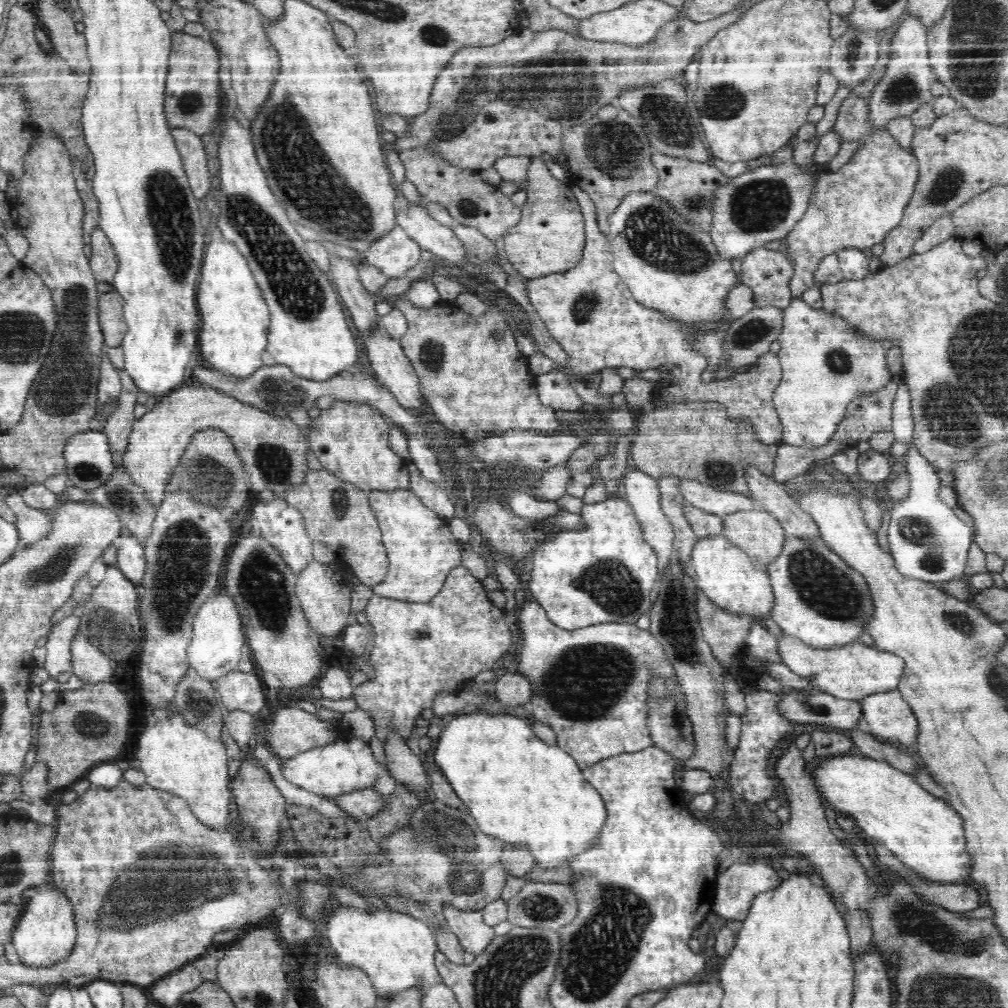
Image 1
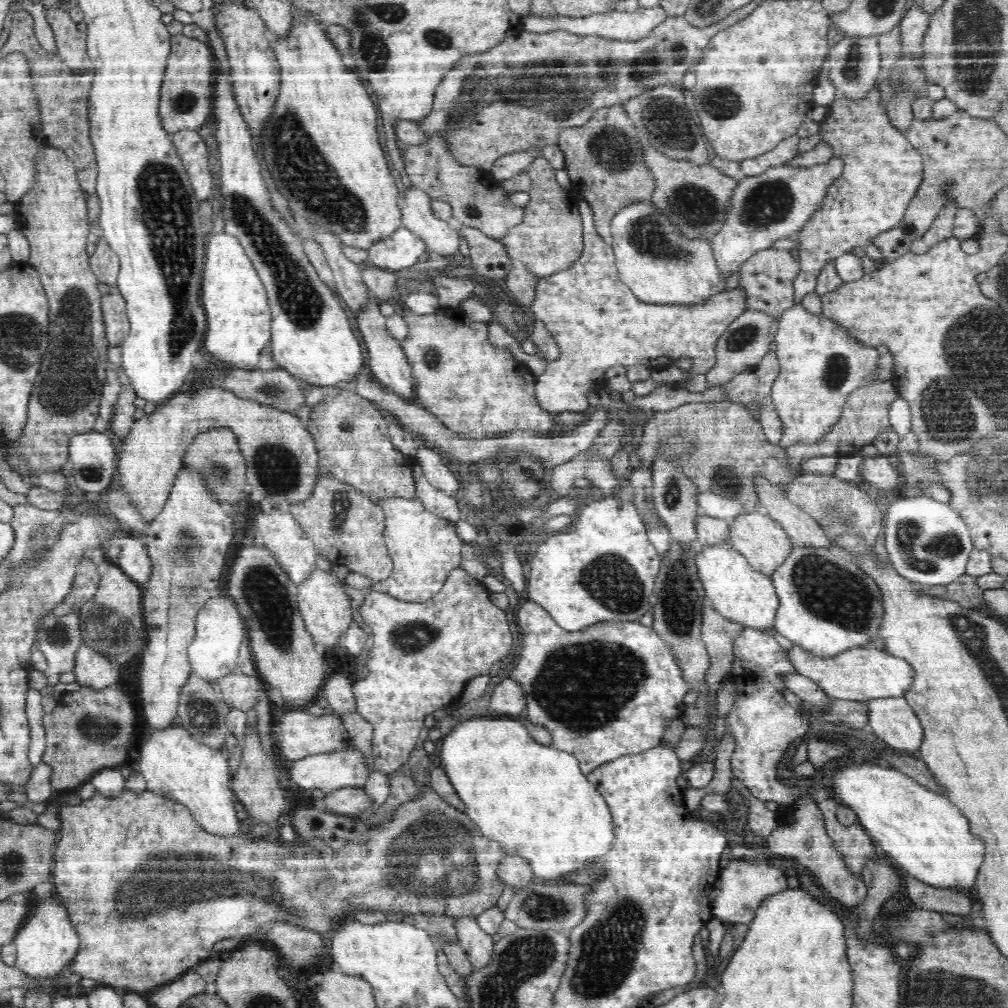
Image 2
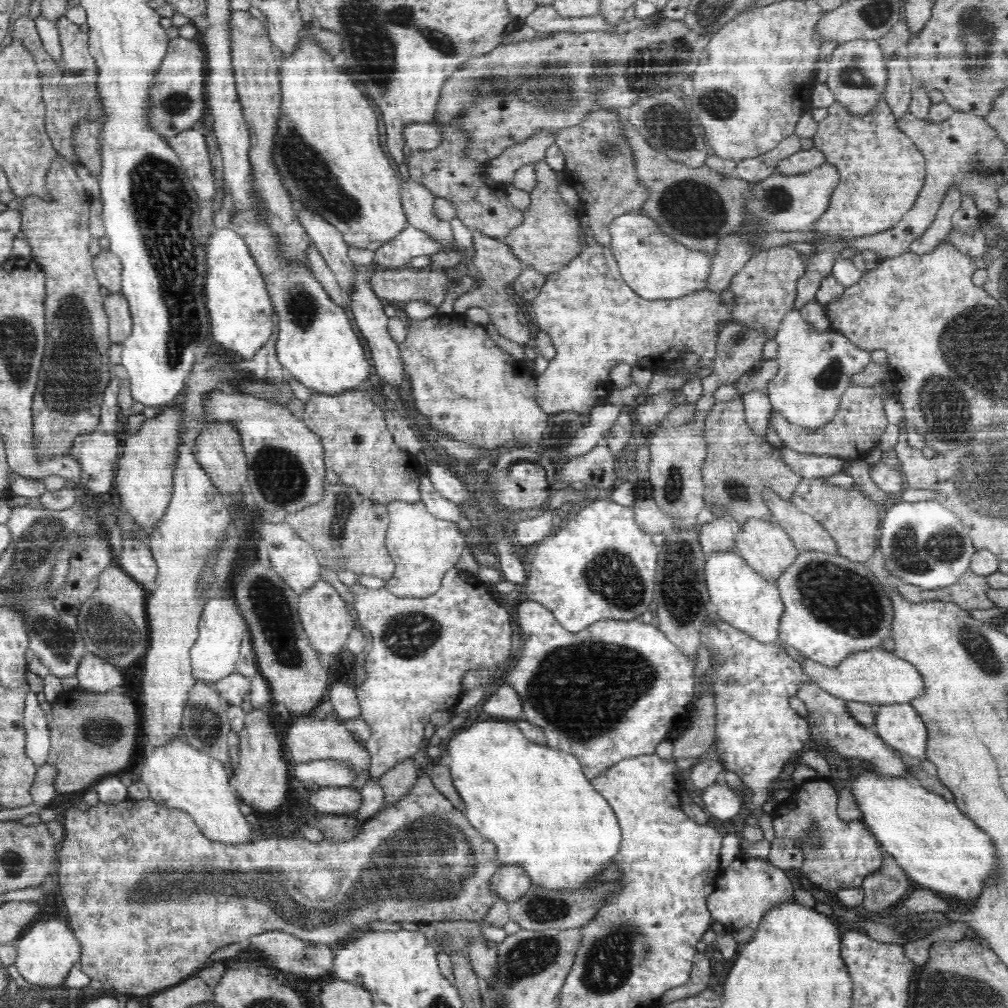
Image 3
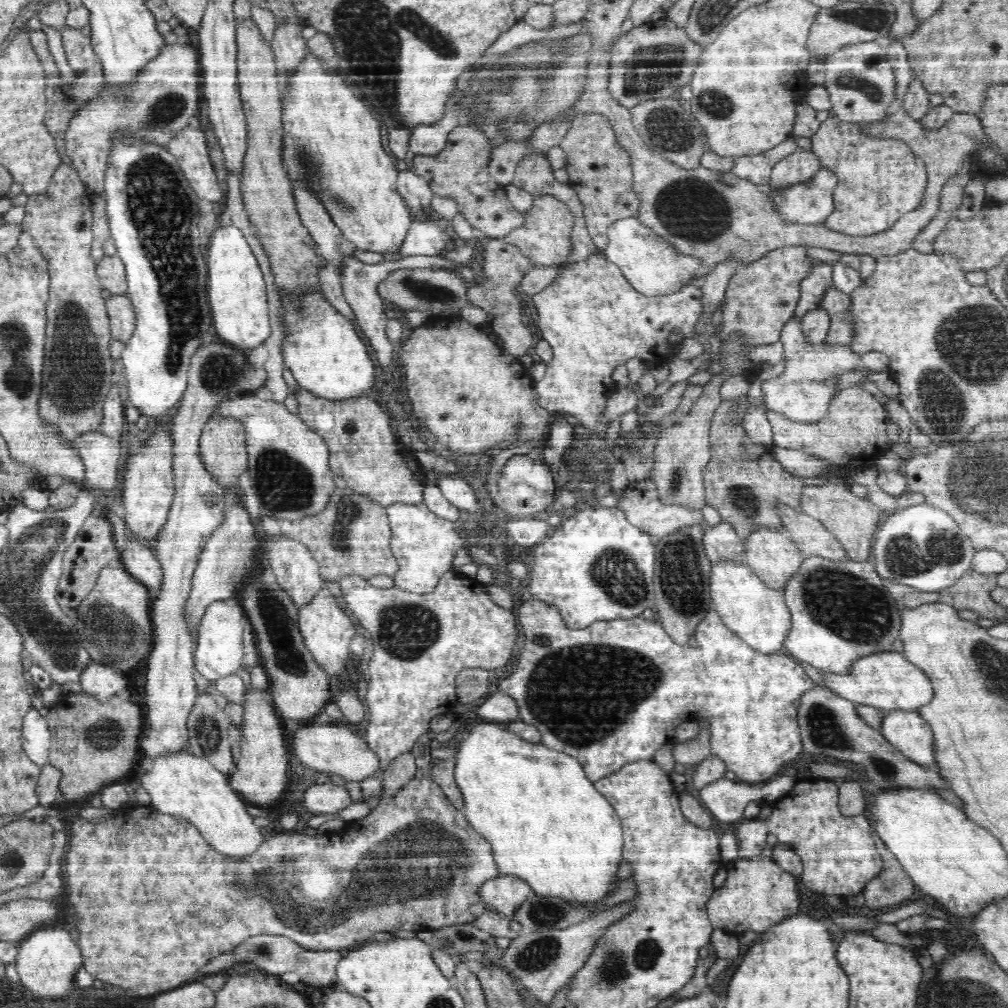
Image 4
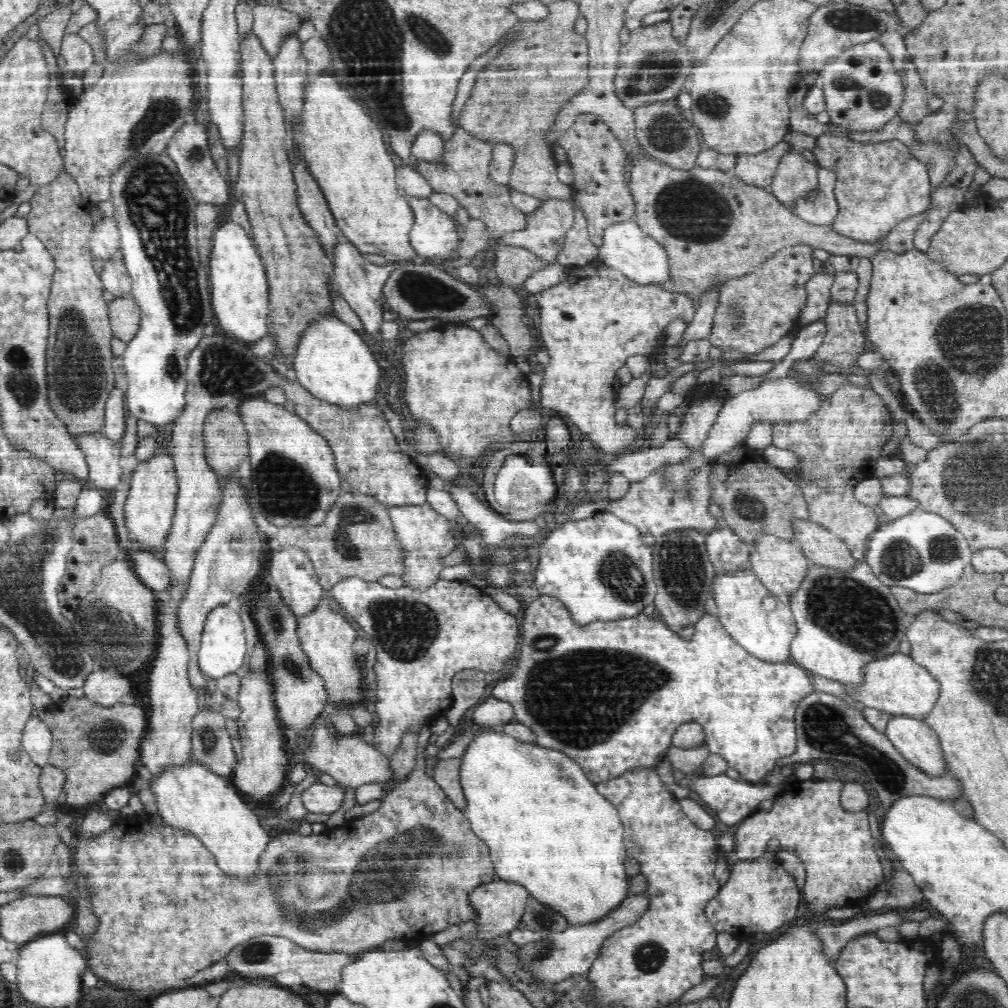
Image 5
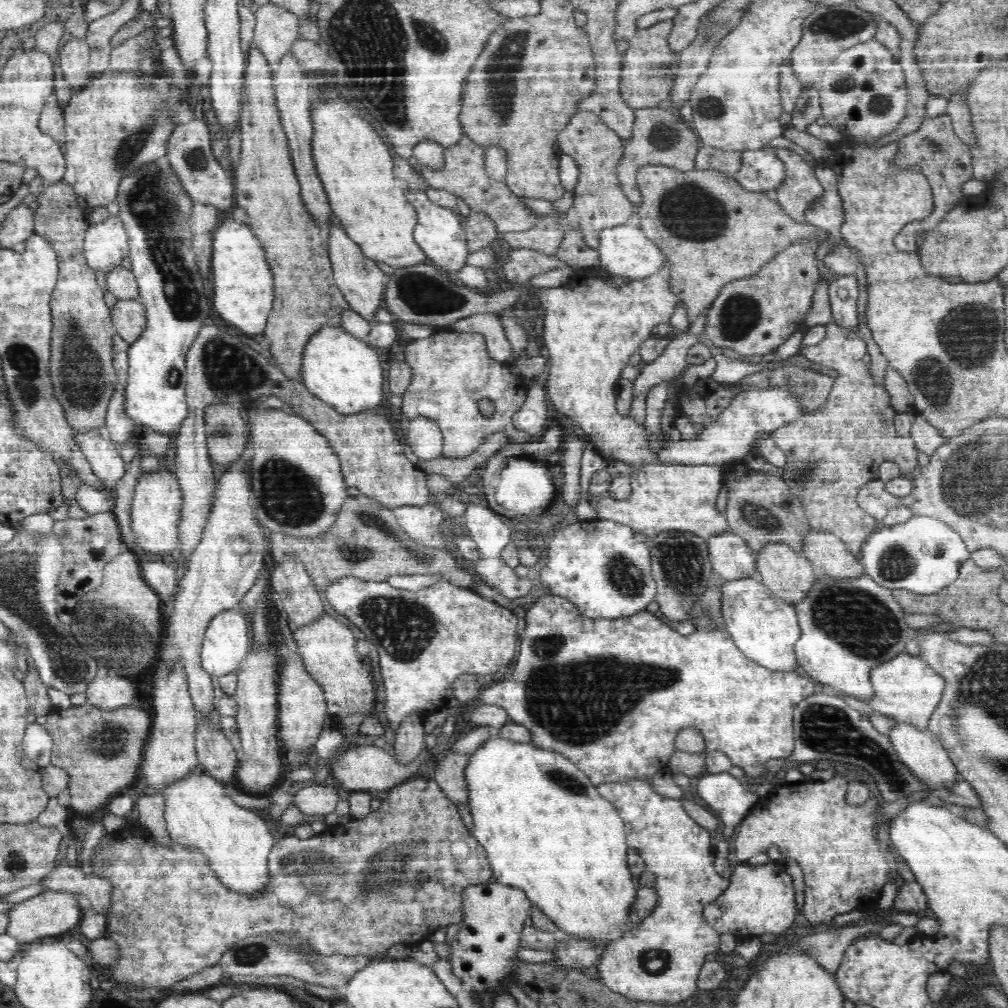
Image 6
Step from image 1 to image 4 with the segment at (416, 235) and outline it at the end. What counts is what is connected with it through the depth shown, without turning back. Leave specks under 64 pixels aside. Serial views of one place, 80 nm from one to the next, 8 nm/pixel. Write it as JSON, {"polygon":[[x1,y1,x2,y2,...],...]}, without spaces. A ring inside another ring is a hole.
{"polygon":[[408,169,399,172,397,189,412,215,418,207,430,206,435,195,426,179]]}

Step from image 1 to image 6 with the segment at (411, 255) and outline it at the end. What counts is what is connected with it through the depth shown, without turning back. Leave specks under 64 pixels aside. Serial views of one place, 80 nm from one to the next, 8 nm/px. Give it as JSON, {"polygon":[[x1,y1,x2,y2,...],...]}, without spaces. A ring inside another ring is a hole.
{"polygon":[[408,187,405,191,408,202,417,210,417,225,413,230,414,240,425,252,426,258,432,260,432,264,442,266,448,272,462,270,466,264,466,257,469,256,469,247,462,222,458,220,456,212,452,212,449,207,438,206,438,203,432,202,426,191,412,189]]}

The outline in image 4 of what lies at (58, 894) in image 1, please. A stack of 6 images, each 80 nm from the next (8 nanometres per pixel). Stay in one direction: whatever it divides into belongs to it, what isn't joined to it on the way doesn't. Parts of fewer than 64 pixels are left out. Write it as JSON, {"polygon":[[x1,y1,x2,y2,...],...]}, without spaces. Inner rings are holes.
{"polygon":[[55,925,40,928,32,932,24,941,21,941,18,949,18,958,14,962,18,970,20,985,24,984,32,994,42,998,58,998,66,996,74,986,74,974,83,966,81,946,70,937,64,927]]}

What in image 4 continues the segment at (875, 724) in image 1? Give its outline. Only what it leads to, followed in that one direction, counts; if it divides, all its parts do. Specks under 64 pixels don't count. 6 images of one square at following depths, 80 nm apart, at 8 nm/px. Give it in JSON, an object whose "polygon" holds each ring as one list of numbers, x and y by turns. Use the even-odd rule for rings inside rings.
{"polygon":[[887,711,880,731,905,758,936,768,933,730,918,712]]}

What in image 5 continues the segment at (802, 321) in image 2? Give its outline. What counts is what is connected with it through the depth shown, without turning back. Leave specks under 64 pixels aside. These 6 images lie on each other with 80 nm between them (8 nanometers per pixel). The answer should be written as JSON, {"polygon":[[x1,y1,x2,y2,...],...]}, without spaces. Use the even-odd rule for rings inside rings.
{"polygon":[[814,356,797,360,793,364,793,368,801,376,807,378,805,381,804,379,800,381,798,377,788,375,787,377,764,381,754,389,745,390,733,397,725,398,724,406,718,412,706,440,699,447,702,457,706,457,706,460,712,464,723,454,732,453,734,449,745,447,747,432,750,430,752,423,758,419,764,419,764,421,768,421,770,425,774,426,774,424,782,424,783,422,802,422,810,418,822,406,824,401,820,397,820,393,816,391,816,387,812,385,814,378,826,374,826,370,822,369,822,364,828,366,828,361]]}

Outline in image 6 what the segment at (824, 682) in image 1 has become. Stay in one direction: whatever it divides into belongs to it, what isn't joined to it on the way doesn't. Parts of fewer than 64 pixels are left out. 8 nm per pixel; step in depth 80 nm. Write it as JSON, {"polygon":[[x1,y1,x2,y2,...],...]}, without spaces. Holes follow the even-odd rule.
{"polygon":[[906,652,900,653,897,657,872,670,870,682,876,696,867,703,874,711,914,725,914,728,922,732,928,729,930,717,940,704,945,689,945,678,942,678,942,675,932,670,924,659]]}

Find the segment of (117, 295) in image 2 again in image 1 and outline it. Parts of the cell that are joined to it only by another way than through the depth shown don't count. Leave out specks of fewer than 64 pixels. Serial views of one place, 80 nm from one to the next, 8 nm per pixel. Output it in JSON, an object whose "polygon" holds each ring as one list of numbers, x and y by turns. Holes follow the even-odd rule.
{"polygon":[[98,282,96,284,99,295,98,320,107,348,120,347,127,331,127,324,123,315,125,300,111,284]]}

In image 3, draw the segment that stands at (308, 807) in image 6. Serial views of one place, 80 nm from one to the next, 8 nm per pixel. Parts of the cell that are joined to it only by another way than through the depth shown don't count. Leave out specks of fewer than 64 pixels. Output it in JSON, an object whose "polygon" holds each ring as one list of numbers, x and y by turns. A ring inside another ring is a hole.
{"polygon":[[322,786,312,788,309,802,318,814,343,815,360,808,362,795,354,787]]}

